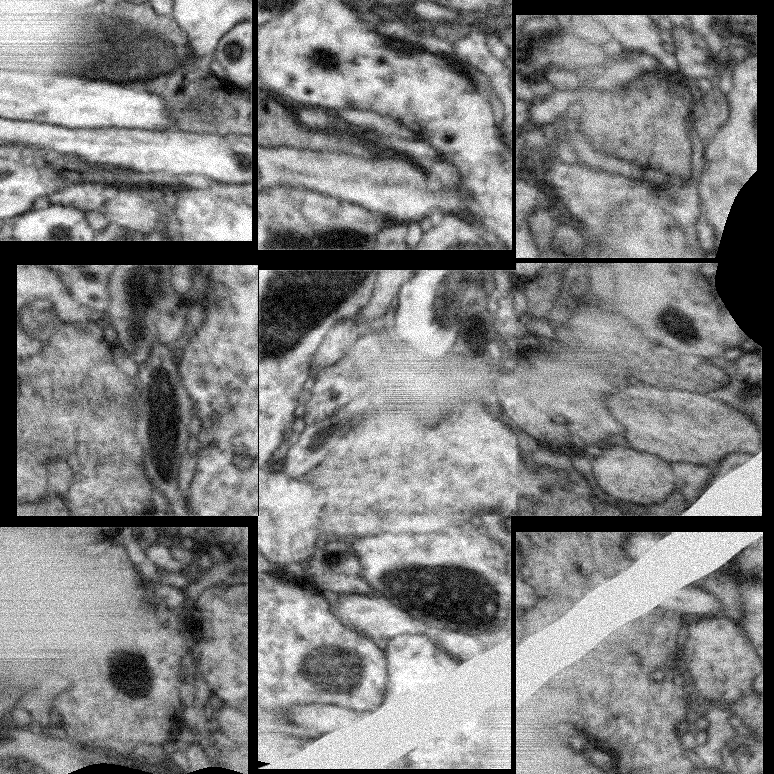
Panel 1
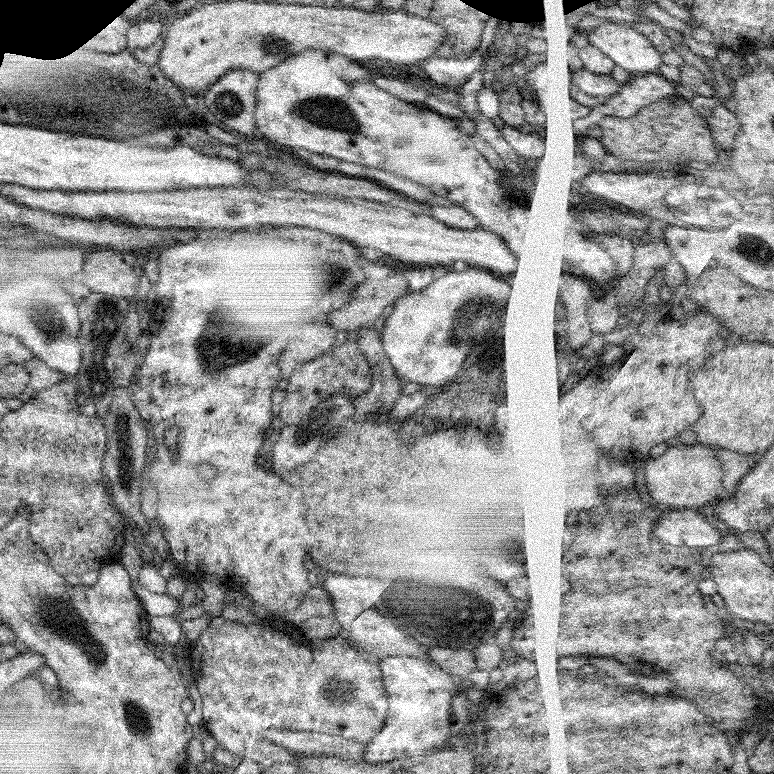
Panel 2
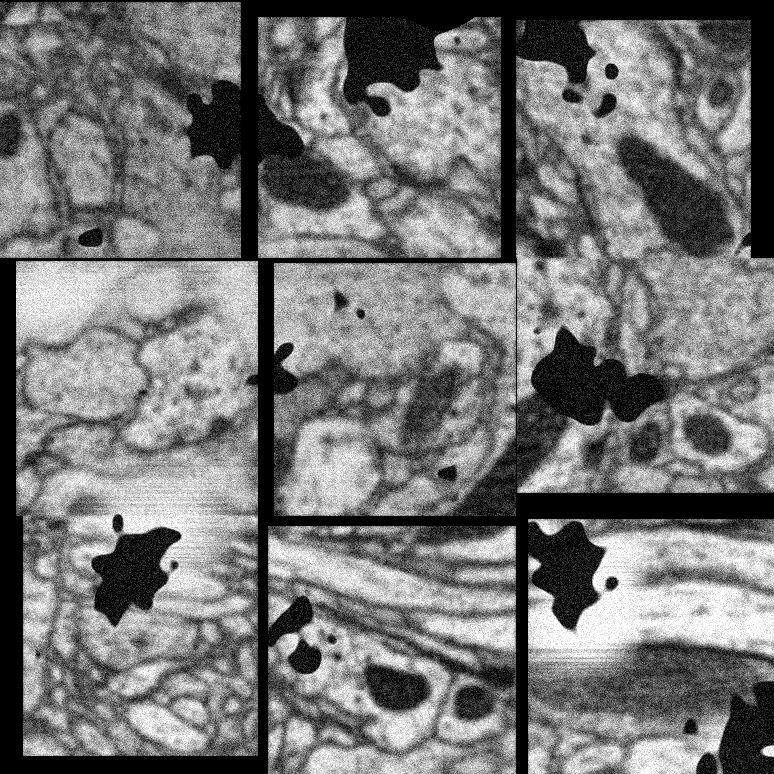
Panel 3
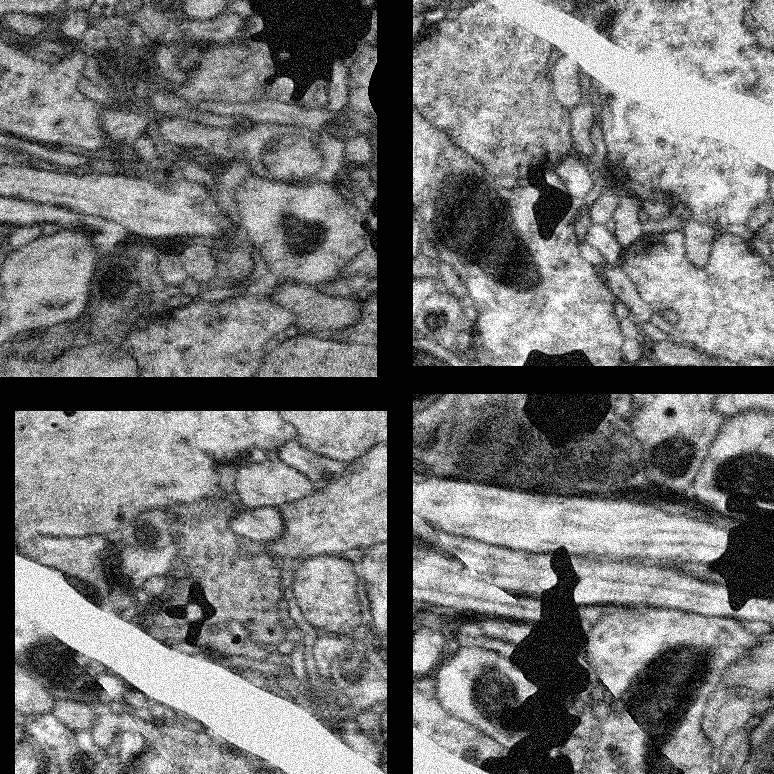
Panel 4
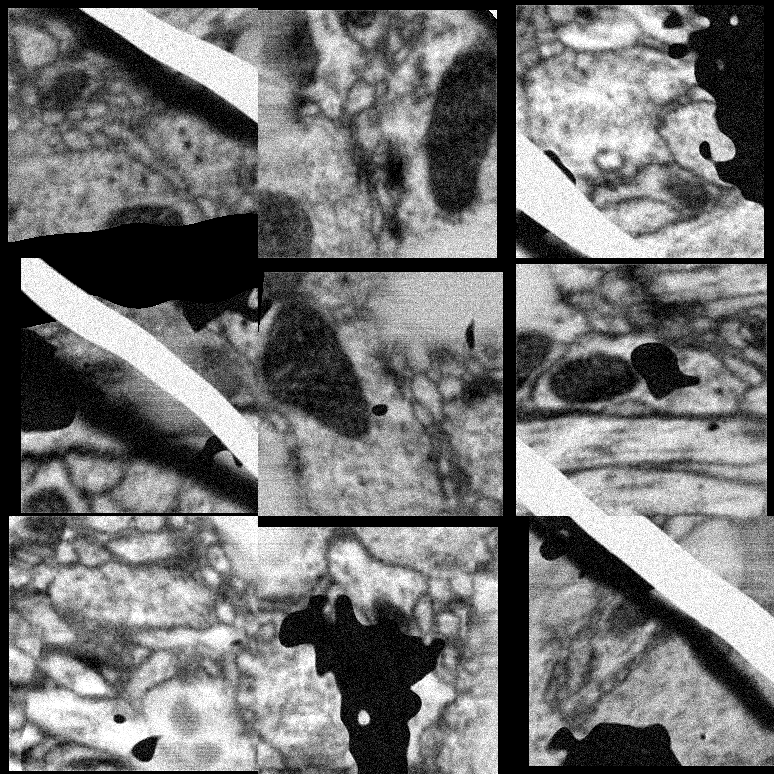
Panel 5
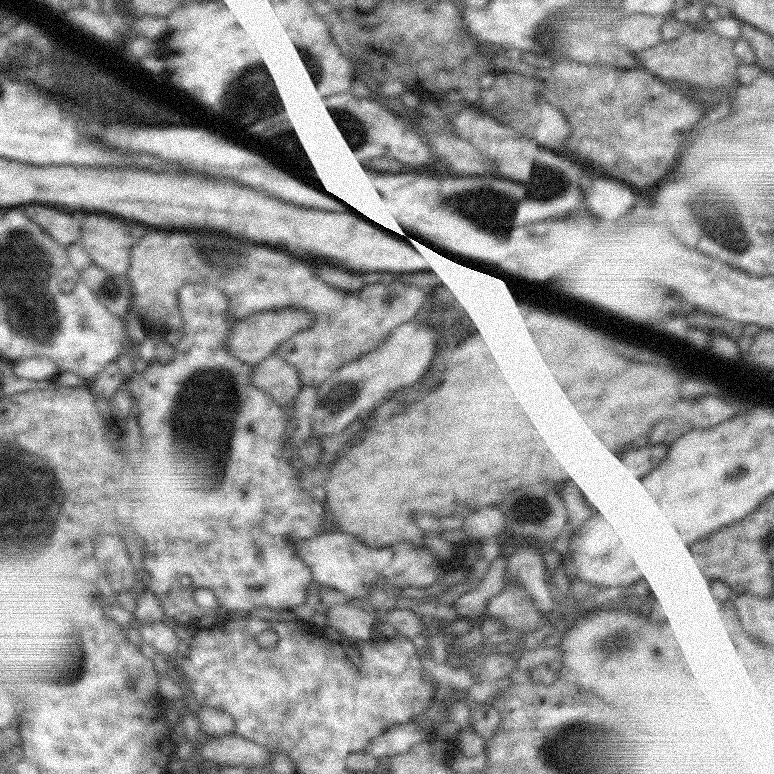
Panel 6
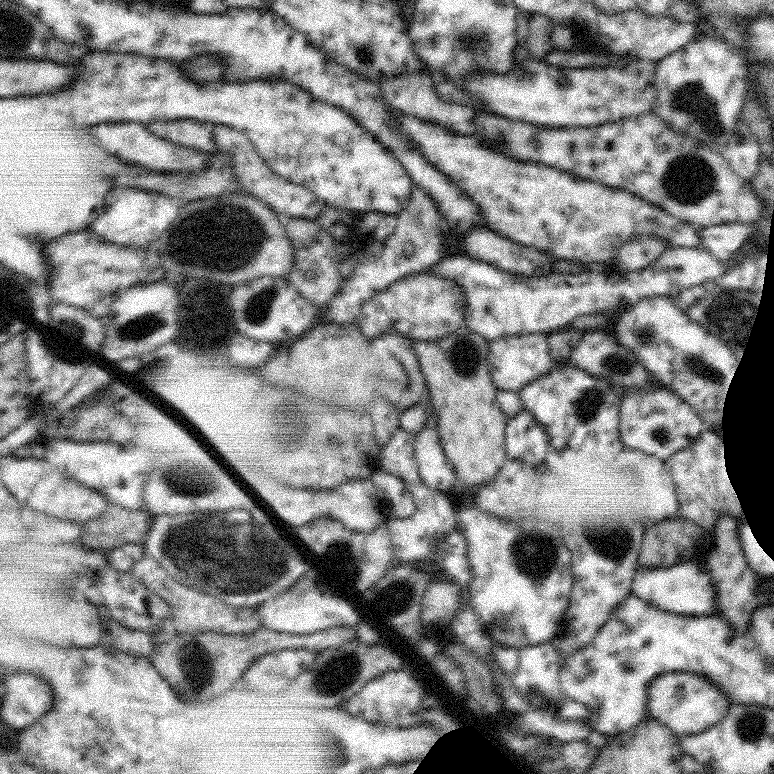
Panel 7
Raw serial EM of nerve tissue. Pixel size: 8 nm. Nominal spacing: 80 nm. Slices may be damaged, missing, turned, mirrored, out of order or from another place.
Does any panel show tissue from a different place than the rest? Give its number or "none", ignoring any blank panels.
7

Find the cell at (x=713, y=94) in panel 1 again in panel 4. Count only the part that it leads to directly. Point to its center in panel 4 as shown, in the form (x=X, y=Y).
(x=338, y=83)

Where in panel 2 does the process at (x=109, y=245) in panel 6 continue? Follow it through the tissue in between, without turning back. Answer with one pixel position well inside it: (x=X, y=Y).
(x=104, y=272)

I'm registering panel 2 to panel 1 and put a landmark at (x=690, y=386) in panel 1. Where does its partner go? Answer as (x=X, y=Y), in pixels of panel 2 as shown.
(x=771, y=338)

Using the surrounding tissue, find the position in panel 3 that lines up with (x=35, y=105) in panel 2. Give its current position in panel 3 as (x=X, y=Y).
(x=739, y=678)

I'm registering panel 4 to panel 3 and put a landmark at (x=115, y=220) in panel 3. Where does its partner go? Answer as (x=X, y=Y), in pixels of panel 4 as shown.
(x=293, y=548)

